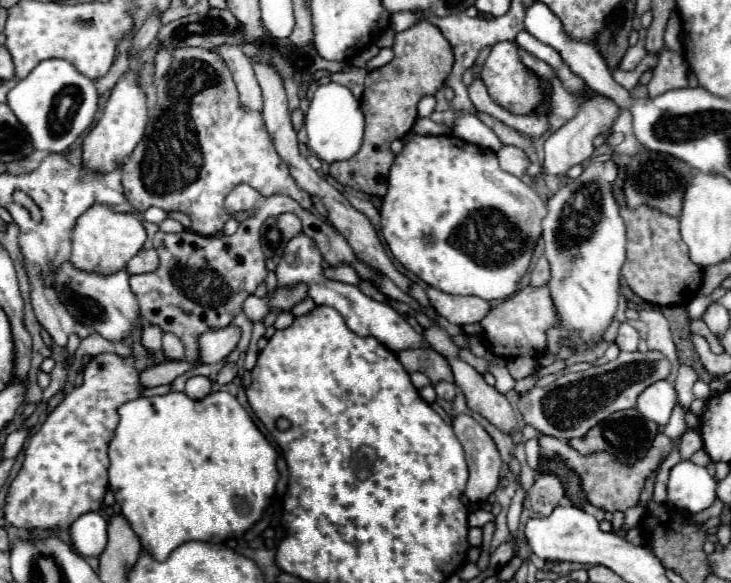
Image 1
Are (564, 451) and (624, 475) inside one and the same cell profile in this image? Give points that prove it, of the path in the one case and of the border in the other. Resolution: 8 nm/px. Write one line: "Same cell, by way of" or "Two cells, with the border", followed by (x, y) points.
Same cell, by way of (604, 468)

